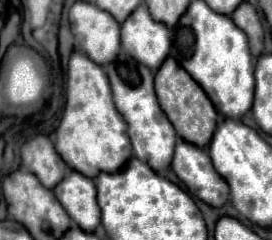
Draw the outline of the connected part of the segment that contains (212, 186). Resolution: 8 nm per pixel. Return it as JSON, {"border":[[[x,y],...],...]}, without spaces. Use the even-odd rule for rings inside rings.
{"border":[[[179,140],[171,168],[187,186],[187,190],[205,204],[221,208],[229,200],[229,186],[213,170],[211,158],[203,148]]]}

